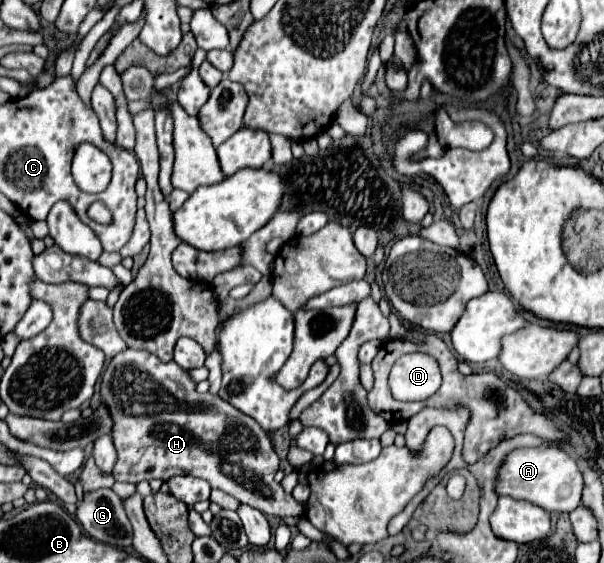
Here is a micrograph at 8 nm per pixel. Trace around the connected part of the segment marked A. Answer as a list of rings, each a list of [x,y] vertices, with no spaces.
[[[523,448],[511,452],[501,470],[497,492],[501,496],[513,496],[529,500],[547,512],[573,512],[581,504],[583,474],[573,456],[561,448]]]

